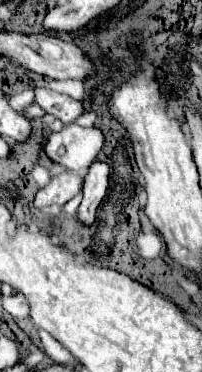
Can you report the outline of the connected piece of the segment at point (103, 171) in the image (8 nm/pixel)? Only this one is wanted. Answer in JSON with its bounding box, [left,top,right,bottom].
[77,161,109,227]

